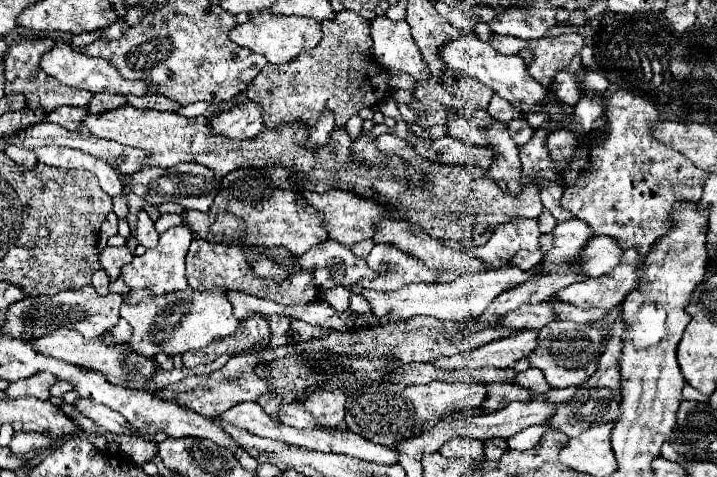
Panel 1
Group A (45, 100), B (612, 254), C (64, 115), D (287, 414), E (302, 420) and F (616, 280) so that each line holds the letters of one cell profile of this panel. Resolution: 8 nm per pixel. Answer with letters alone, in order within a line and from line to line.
A
B
C
D E
F

